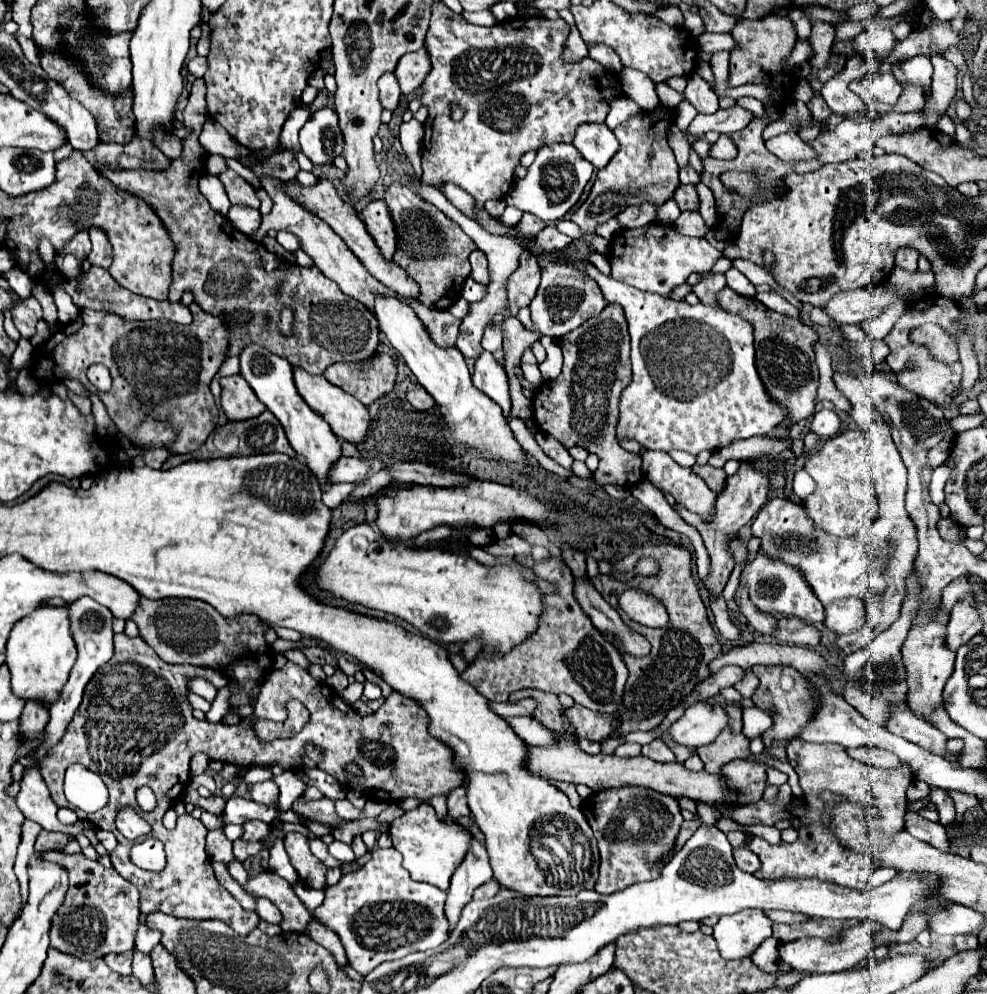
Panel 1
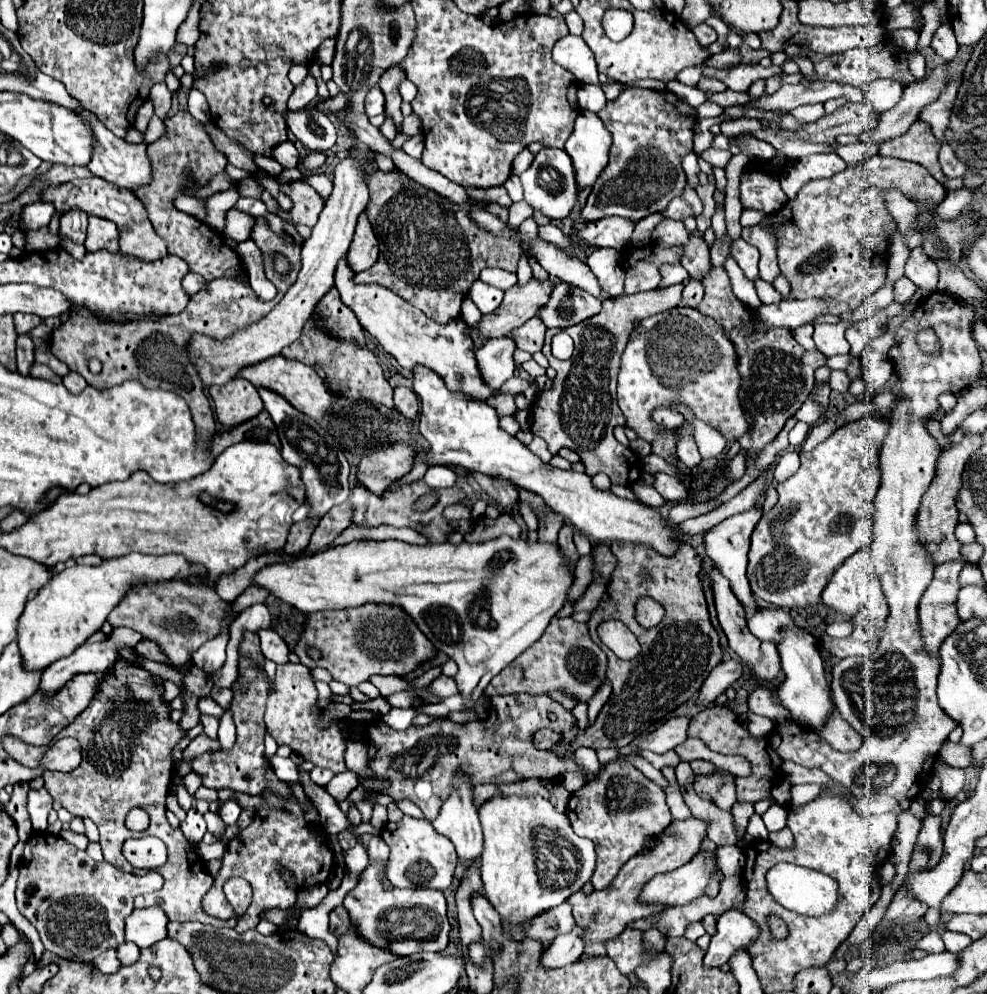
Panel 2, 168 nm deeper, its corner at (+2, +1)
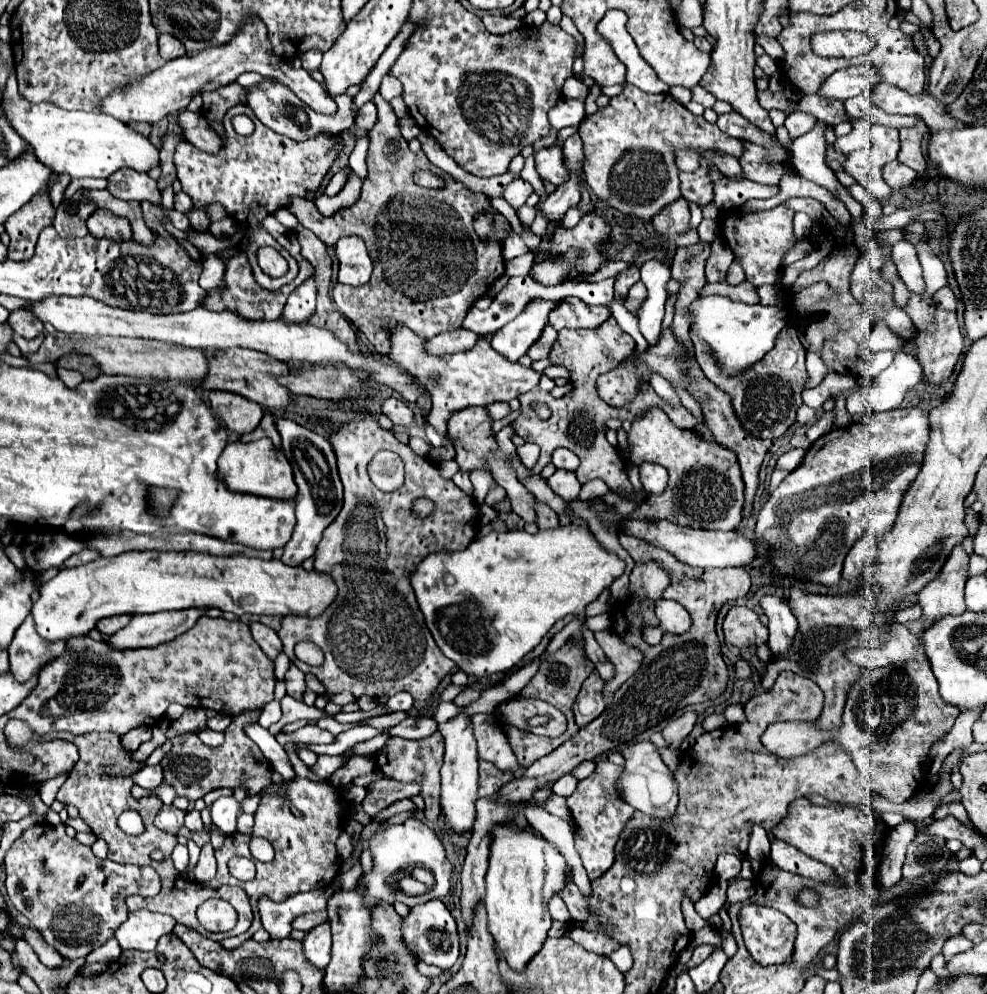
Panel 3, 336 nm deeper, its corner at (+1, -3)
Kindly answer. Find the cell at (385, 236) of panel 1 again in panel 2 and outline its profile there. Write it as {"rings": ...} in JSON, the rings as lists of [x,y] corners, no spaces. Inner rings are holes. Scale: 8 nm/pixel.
{"rings":[[[362,213],[358,217],[356,233],[354,233],[354,239],[350,243],[346,259],[348,259],[348,265],[354,273],[370,269],[378,259],[378,239],[372,233],[372,227],[370,227],[366,213]]]}

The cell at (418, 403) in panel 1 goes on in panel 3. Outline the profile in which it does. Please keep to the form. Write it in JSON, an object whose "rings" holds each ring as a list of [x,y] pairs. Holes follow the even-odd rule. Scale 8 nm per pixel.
{"rings":[[[389,397],[389,399],[383,403],[381,411],[383,411],[385,415],[389,415],[395,425],[405,425],[405,427],[407,427],[407,425],[413,423],[413,411],[411,411],[411,407],[409,407],[405,401],[401,401],[401,399]]]}

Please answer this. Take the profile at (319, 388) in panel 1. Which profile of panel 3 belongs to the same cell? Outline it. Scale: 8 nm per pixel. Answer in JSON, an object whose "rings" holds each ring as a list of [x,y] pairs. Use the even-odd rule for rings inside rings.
{"rings":[[[217,349],[217,355],[209,355],[209,377],[203,383],[205,389],[219,389],[219,391],[231,391],[239,393],[261,407],[271,407],[271,409],[287,409],[289,405],[295,405],[293,395],[287,387],[283,387],[277,379],[287,377],[289,367],[279,361],[269,357],[267,353],[261,351],[251,351],[251,349]]]}

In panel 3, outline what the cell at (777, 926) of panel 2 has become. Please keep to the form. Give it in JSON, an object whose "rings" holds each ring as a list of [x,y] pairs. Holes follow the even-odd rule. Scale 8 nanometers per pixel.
{"rings":[[[749,903],[739,911],[739,925],[747,949],[761,965],[777,965],[791,957],[797,927],[783,913]]]}

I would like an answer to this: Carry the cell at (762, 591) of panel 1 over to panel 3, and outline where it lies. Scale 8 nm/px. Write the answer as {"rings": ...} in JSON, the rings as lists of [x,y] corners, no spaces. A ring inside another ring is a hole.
{"rings":[[[899,407],[885,413],[871,413],[861,423],[851,423],[849,427],[819,437],[811,449],[807,449],[803,463],[781,481],[759,511],[755,537],[769,547],[761,573],[769,577],[791,577],[793,581],[813,579],[813,583],[827,587],[837,585],[845,555],[859,537],[871,529],[881,539],[893,527],[905,489],[917,477],[929,441],[927,415],[929,413],[919,407]]]}

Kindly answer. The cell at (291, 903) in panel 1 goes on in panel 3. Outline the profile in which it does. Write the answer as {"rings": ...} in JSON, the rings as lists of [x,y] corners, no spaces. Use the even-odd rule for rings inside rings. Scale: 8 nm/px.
{"rings":[[[293,779],[287,785],[287,801],[291,803],[291,807],[275,795],[265,795],[255,811],[255,825],[253,825],[253,833],[251,835],[243,835],[243,833],[233,833],[225,837],[225,843],[219,851],[215,851],[217,857],[217,877],[211,881],[211,885],[217,883],[227,883],[227,885],[239,885],[247,891],[249,899],[251,899],[251,907],[253,910],[253,922],[249,931],[245,931],[243,935],[237,937],[229,937],[223,941],[223,947],[227,949],[235,949],[239,947],[243,941],[251,939],[253,933],[261,927],[261,917],[259,917],[259,899],[265,895],[277,903],[289,899],[291,895],[297,895],[301,891],[313,891],[313,889],[325,889],[331,885],[331,881],[335,879],[335,875],[339,873],[339,857],[337,857],[337,849],[335,849],[335,841],[339,837],[339,833],[343,831],[343,821],[341,821],[341,813],[337,807],[337,793],[335,789],[323,781],[323,783],[313,783],[309,779]],[[251,837],[263,837],[267,839],[273,849],[275,849],[275,859],[269,863],[261,863],[257,861],[251,851],[249,851],[249,841]],[[241,855],[251,859],[257,865],[257,877],[253,881],[237,881],[231,873],[229,873],[229,859]]]}

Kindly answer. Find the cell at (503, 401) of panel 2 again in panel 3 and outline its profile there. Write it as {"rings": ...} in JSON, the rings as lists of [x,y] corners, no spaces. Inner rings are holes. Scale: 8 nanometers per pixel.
{"rings":[[[467,407],[459,413],[453,413],[447,423],[447,431],[451,437],[459,439],[455,447],[455,461],[459,463],[459,471],[489,471],[487,457],[497,453],[499,445],[493,433],[493,419],[485,407]]]}

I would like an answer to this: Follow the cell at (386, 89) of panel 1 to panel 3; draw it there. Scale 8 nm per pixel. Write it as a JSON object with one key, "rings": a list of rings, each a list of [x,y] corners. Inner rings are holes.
{"rings":[[[369,101],[369,103],[365,103],[365,105],[361,107],[361,111],[357,113],[355,125],[357,125],[359,129],[363,129],[363,131],[369,131],[369,129],[375,125],[375,121],[377,121],[377,107],[375,107],[373,101]]]}

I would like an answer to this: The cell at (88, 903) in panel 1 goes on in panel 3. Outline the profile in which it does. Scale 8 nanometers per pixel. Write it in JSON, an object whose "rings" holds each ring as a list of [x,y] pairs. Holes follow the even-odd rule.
{"rings":[[[37,823],[29,827],[9,849],[5,857],[7,871],[7,895],[13,907],[29,919],[29,923],[43,935],[43,939],[67,961],[87,957],[93,949],[101,947],[107,939],[115,937],[115,931],[123,921],[127,921],[125,899],[129,895],[153,897],[161,891],[161,879],[151,867],[119,865],[109,859],[97,859],[91,853],[91,847],[81,845],[65,833],[63,825]]]}

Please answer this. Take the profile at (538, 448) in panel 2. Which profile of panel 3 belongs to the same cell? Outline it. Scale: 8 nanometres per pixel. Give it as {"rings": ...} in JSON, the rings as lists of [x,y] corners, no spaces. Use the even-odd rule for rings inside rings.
{"rings":[[[525,443],[523,447],[517,447],[517,451],[519,451],[519,457],[521,457],[523,465],[529,467],[529,469],[533,469],[535,463],[537,463],[537,459],[539,459],[539,445]]]}

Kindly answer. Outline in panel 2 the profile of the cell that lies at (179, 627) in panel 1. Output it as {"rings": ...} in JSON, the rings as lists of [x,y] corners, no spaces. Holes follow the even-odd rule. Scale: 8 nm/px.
{"rings":[[[172,581],[158,585],[158,589],[140,587],[128,593],[110,613],[108,623],[112,627],[130,627],[142,633],[146,639],[158,641],[174,665],[184,665],[200,645],[220,633],[220,621],[228,615],[228,607],[230,605],[222,601],[210,587]]]}

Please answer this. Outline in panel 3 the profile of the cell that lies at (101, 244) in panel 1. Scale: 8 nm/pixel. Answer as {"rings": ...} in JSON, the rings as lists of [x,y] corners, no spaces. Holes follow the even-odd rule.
{"rings":[[[97,209],[89,219],[87,219],[87,229],[95,239],[109,239],[109,241],[129,241],[131,237],[131,227],[129,221],[123,217],[115,217],[109,211]]]}

